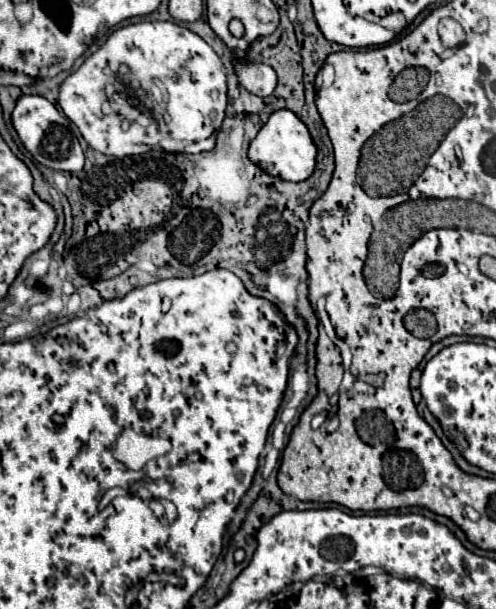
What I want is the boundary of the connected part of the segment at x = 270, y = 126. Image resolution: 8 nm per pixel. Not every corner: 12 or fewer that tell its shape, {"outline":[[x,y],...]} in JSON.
{"outline":[[289,109],[275,111],[249,145],[269,175],[305,181],[317,147]]}

